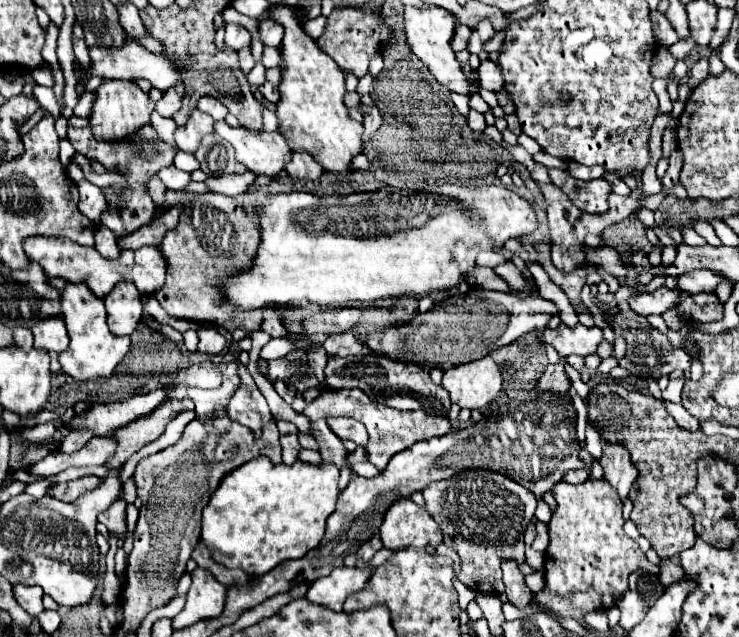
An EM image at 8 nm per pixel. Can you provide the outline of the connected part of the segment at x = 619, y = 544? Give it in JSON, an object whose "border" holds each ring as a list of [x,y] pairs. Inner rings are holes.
{"border":[[[588,479],[578,485],[568,485],[560,481],[554,487],[554,497],[558,501],[558,509],[550,521],[550,547],[546,551],[546,589],[534,595],[532,601],[540,603],[552,613],[574,619],[582,619],[586,613],[598,611],[602,607],[604,611],[608,611],[626,591],[628,575],[642,567],[654,567],[654,565],[648,563],[640,545],[624,533],[622,501],[618,497],[618,491],[614,491],[614,487],[606,483],[606,479]]]}

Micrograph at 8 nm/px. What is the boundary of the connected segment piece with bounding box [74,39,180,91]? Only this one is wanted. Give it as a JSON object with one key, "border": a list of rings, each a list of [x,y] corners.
{"border":[[[126,41],[122,47],[90,47],[90,63],[84,67],[78,59],[74,59],[74,75],[78,81],[100,77],[100,79],[148,79],[156,89],[166,91],[174,83],[180,81],[180,71],[176,71],[174,63],[162,53],[150,53],[134,41]]]}

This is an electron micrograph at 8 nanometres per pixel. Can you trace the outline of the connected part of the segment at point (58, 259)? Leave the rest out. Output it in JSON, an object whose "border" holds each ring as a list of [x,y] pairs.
{"border":[[[26,237],[24,239],[24,253],[30,261],[36,261],[42,265],[46,277],[60,277],[64,281],[78,281],[86,279],[86,283],[92,287],[94,295],[104,297],[112,291],[112,287],[122,279],[134,279],[140,293],[154,293],[162,287],[166,277],[166,261],[162,261],[160,251],[156,247],[140,247],[136,251],[120,251],[118,259],[106,259],[102,257],[96,247],[82,247],[66,237]]]}

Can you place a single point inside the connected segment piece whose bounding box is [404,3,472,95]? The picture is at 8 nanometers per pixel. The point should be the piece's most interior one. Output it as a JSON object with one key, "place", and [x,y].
{"place":[429,29]}

